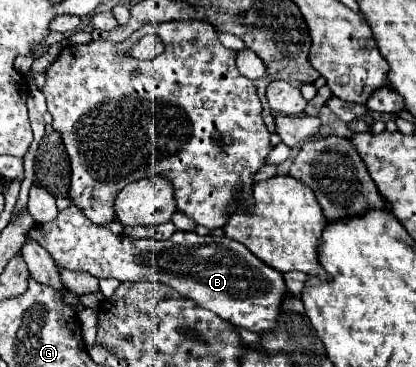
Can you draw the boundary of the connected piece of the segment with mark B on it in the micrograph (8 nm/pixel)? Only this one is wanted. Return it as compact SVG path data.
M73 203L65 211L59 211L53 221L31 227L27 237L39 241L39 245L43 245L53 257L55 265L63 269L85 271L97 279L159 281L227 319L235 327L255 333L275 329L275 317L279 317L283 293L289 293L279 271L267 267L267 263L233 239L211 235L201 237L195 231L175 231L167 241L113 235L107 227L91 223Z

